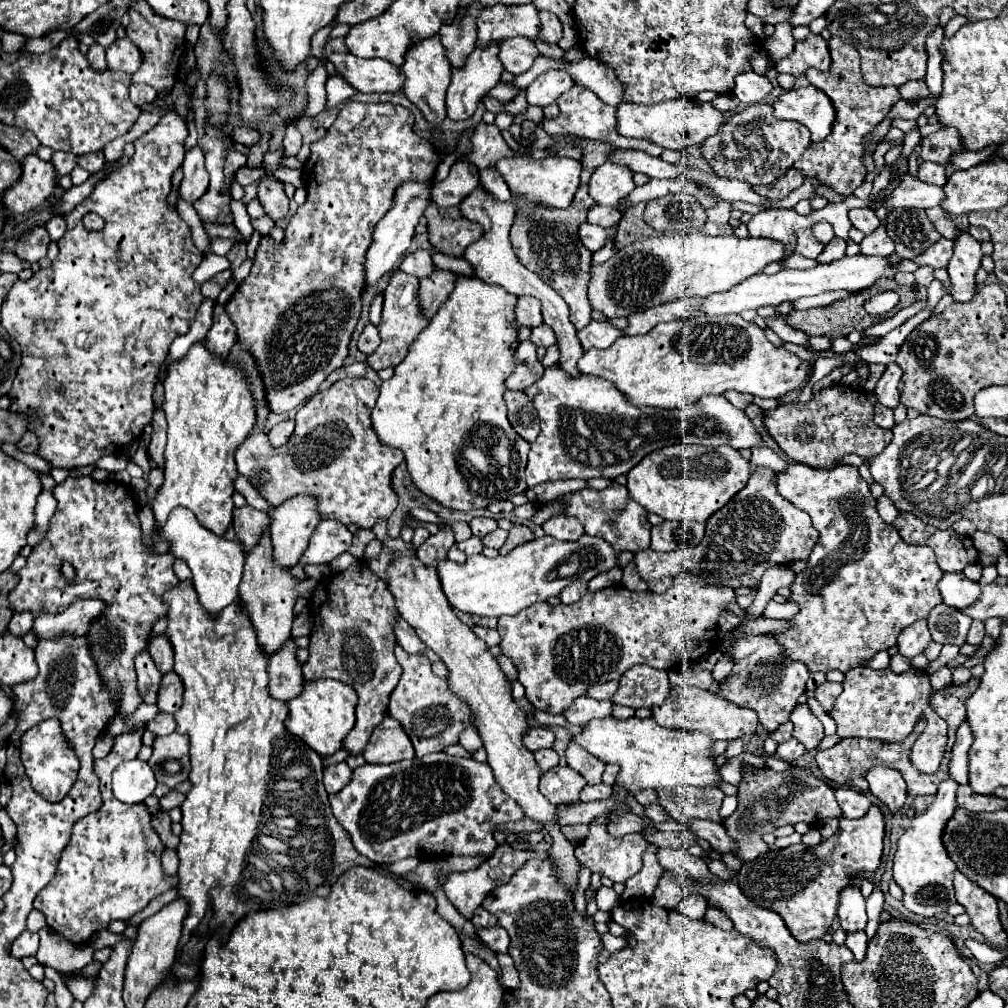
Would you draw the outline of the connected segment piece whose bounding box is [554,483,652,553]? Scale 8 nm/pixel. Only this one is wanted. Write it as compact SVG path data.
M612 483L604 491L594 491L594 489L586 487L582 491L564 493L554 501L564 503L562 513L576 517L584 525L586 535L604 537L604 541L608 541L612 545L612 549L616 549L616 553L622 553L622 551L634 551L636 553L636 551L650 547L650 527L652 525L646 519L646 509L630 499L624 485Z

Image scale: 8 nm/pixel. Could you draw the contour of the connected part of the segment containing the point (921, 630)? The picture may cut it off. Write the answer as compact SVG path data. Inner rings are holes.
M920 619L916 623L912 623L910 627L906 627L900 635L898 635L898 651L906 657L906 659L912 659L914 655L922 653L928 643L932 641L930 637L930 631L926 627L926 621Z

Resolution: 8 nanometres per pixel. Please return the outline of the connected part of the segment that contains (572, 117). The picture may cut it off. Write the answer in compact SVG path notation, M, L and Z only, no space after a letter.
M574 85L570 91L566 91L560 99L558 99L558 105L560 105L560 115L556 119L544 119L542 121L542 129L548 133L548 135L576 135L576 137L584 137L584 139L596 139L596 141L606 141L614 147L630 147L630 149L640 149L648 155L654 155L654 157L660 157L664 149L660 149L658 145L650 143L650 141L640 141L640 139L626 139L626 137L620 137L616 133L616 107L612 105L606 105L604 101L598 99L598 95L594 91L590 91L588 87L582 87L582 85Z

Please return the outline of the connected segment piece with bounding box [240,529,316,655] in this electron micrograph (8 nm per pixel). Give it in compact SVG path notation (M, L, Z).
M266 529L258 541L258 545L246 553L246 565L244 565L244 577L240 583L240 599L244 601L244 609L250 615L250 621L258 635L258 645L262 653L272 655L276 653L284 641L290 637L292 627L292 607L298 597L310 597L312 589L316 587L316 581L296 581L288 569L280 569L272 563L272 545L270 545L270 531Z

